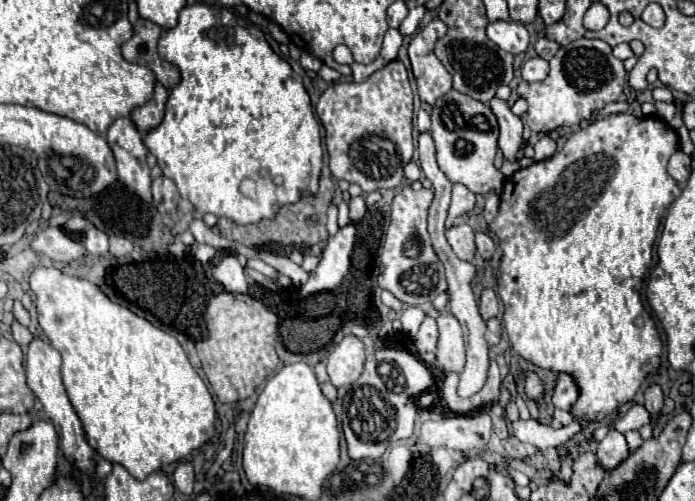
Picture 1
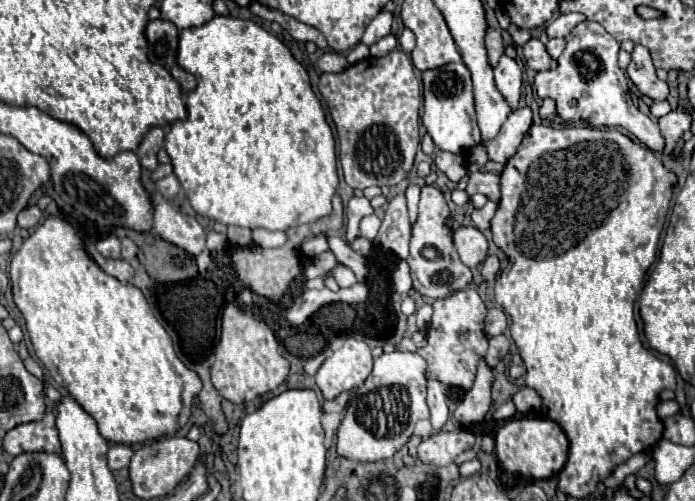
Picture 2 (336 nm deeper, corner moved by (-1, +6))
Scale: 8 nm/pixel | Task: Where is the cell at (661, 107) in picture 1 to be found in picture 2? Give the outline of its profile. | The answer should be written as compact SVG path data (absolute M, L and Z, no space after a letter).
M635 44L633 48L633 60L627 66L627 76L631 78L631 82L639 88L641 94L653 98L653 100L665 100L669 94L667 82L659 80L651 62L651 54L647 52L647 48L643 48L641 44Z

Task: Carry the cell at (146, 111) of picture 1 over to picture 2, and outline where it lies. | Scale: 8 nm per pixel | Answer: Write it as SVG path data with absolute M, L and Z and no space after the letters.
M153 128L147 132L147 136L143 138L143 142L137 148L137 156L141 160L143 170L153 172L157 168L157 152L163 146L163 130L161 128Z

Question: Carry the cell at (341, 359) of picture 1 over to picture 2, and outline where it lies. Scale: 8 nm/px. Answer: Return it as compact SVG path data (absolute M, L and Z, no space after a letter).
M353 336L345 338L341 348L335 348L315 374L315 382L325 400L337 398L341 392L361 384L373 368L371 348Z

